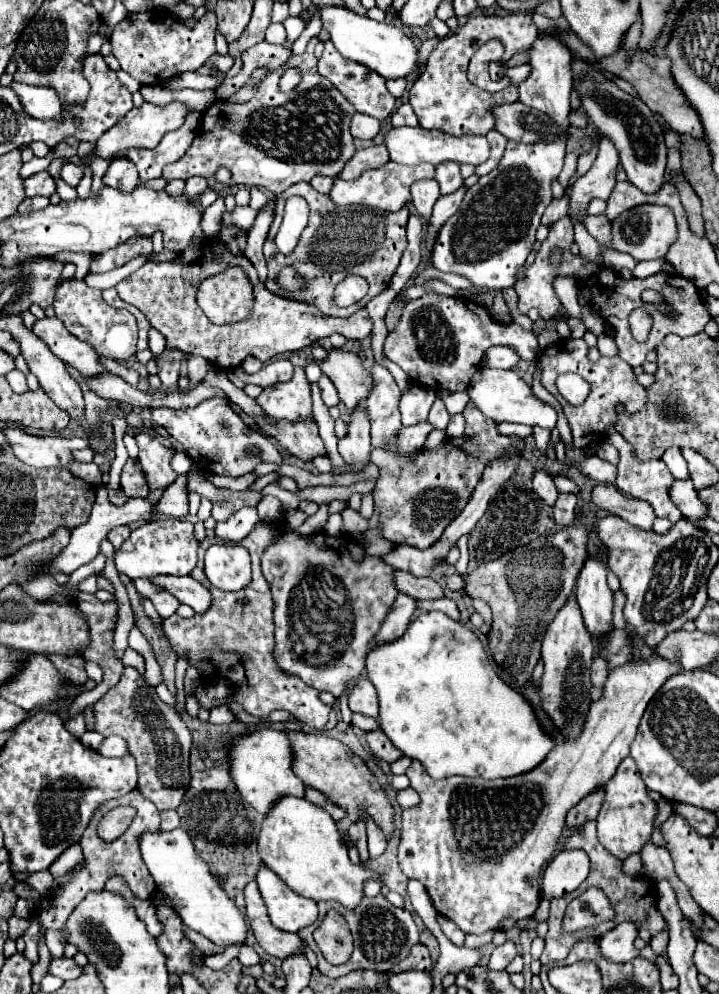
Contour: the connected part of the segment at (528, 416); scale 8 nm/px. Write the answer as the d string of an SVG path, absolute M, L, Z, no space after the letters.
M480 368L473 374L467 394L471 404L495 422L517 422L517 424L529 424L529 426L543 426L549 430L555 428L557 412L549 404L543 404L539 398L535 398L531 388L523 382L523 378L515 370Z

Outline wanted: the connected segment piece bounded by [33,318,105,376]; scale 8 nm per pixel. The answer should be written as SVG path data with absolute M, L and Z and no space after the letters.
M43 318L33 324L33 332L51 348L51 352L65 364L77 368L81 374L101 374L105 372L99 364L99 356L87 344L67 332L59 318Z

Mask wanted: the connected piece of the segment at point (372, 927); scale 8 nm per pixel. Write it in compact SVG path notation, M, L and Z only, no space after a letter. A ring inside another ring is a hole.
M377 894L375 898L367 898L367 896L365 896L365 898L361 900L361 904L359 904L357 908L353 908L353 910L347 910L345 906L341 906L339 902L333 900L329 900L329 902L317 902L317 906L319 910L317 921L311 924L311 926L303 928L299 934L301 934L301 938L305 938L305 940L309 942L311 950L317 954L319 970L321 970L323 974L327 974L327 976L337 978L337 976L343 976L343 974L347 974L347 972L351 972L351 970L359 970L359 968L377 970L377 972L389 972L393 966L397 966L401 960L405 960L405 958L409 956L409 952L411 952L411 946L419 942L419 930L417 930L417 926L415 926L415 922L413 922L411 912L405 910L405 908L395 908L383 894ZM329 908L335 908L335 910L345 916L345 920L349 922L349 928L351 928L351 932L353 932L353 936L355 936L353 956L351 956L351 960L349 960L347 964L341 964L341 966L329 964L329 962L323 958L317 942L313 940L313 930L322 922Z

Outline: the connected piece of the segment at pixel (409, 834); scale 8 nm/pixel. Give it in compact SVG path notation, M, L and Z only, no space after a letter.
M653 654L651 660L639 658L611 670L603 696L589 708L581 736L575 742L559 742L537 768L525 774L497 778L491 782L465 776L433 780L423 764L413 760L407 770L407 778L411 780L411 788L419 792L421 802L413 808L405 808L401 814L403 826L397 852L401 872L407 878L423 882L437 912L453 920L465 934L495 930L505 918L529 918L539 906L539 874L557 850L567 810L571 810L571 806L575 806L575 802L591 790L605 786L615 774L619 762L629 756L629 746L635 740L639 720L649 700L679 668L679 664Z

